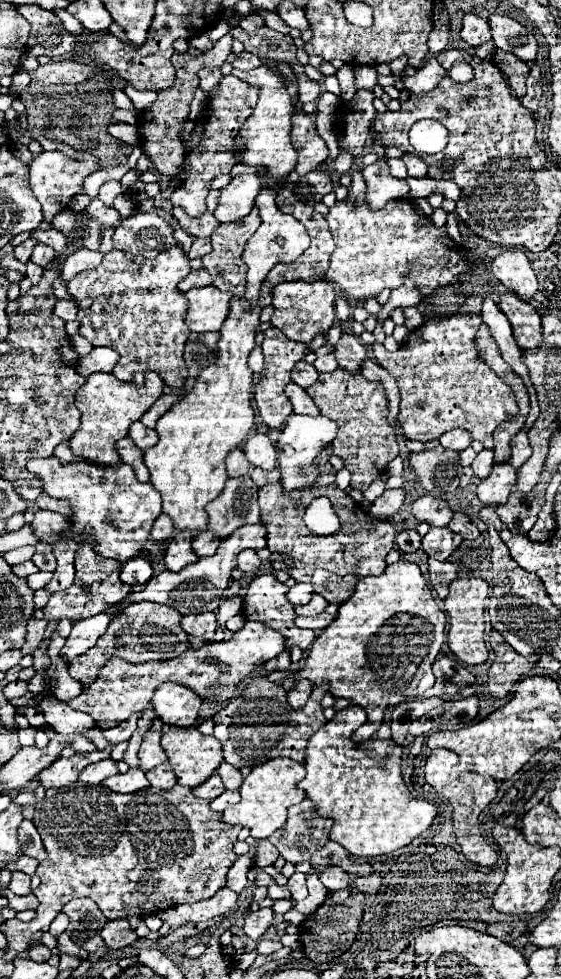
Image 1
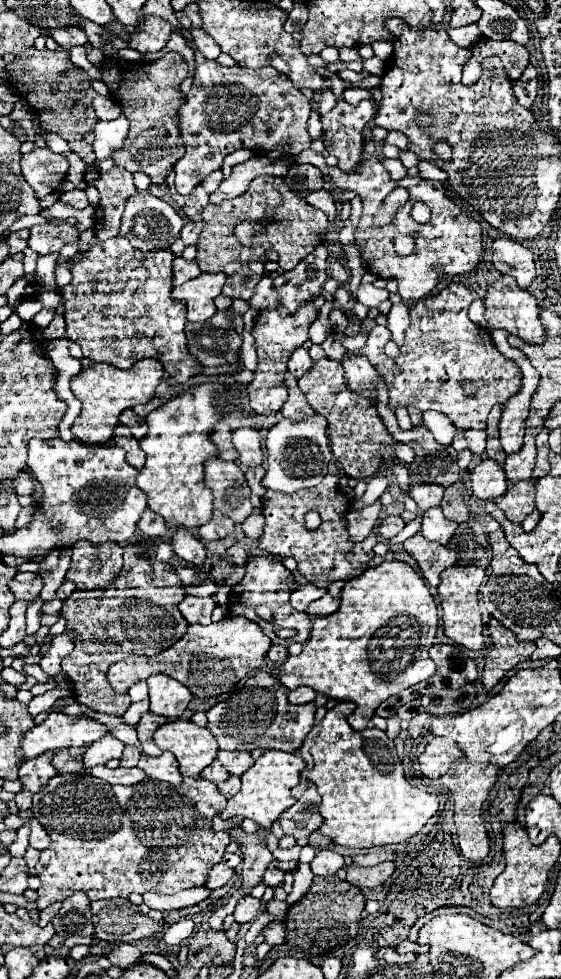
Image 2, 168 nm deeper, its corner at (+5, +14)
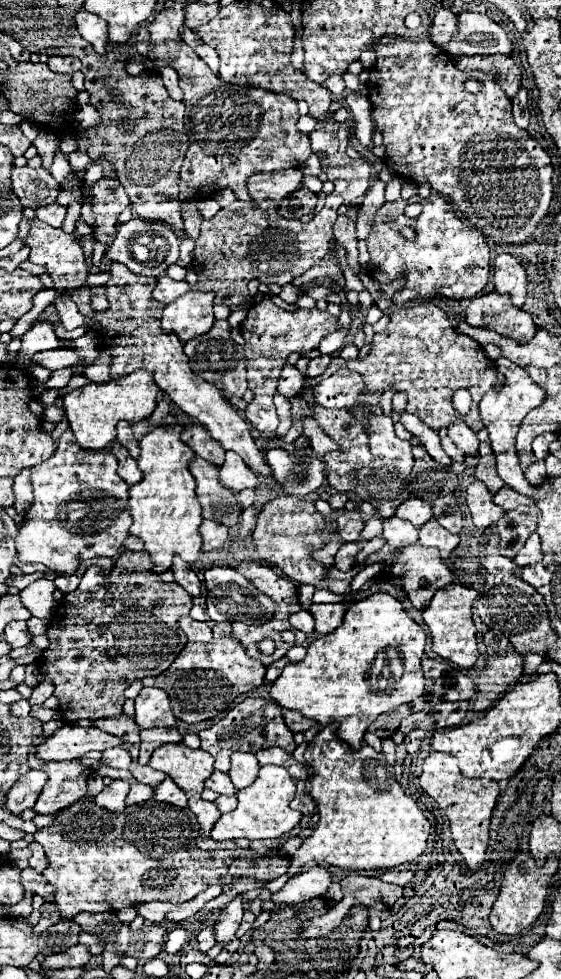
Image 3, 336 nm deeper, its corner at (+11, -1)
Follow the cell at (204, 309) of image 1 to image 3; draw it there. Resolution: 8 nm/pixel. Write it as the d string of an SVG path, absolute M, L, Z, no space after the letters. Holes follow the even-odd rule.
M189 290L181 298L165 306L161 328L167 332L177 332L183 342L209 332L215 322L213 298L213 292Z

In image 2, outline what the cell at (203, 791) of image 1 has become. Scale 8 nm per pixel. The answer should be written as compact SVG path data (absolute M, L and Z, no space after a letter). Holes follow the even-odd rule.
M215 759L209 767L205 767L205 769L201 771L201 777L203 777L203 779L209 779L209 781L213 781L213 783L221 783L221 781L227 781L227 779L229 779L229 773L227 773L227 769Z

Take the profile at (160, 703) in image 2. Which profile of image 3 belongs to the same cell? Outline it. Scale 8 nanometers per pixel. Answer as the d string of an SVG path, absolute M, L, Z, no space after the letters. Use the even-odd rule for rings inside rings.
M143 688L135 698L135 722L141 728L173 728L177 724L171 712L171 700L161 688Z

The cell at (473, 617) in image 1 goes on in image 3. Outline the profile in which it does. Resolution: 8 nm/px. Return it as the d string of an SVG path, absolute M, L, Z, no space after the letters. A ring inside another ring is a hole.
M447 584L445 588L439 588L431 604L423 610L423 620L429 626L431 640L433 640L433 652L461 668L471 668L479 656L477 642L475 642L475 626L471 620L471 608L477 596L479 592L469 586Z

